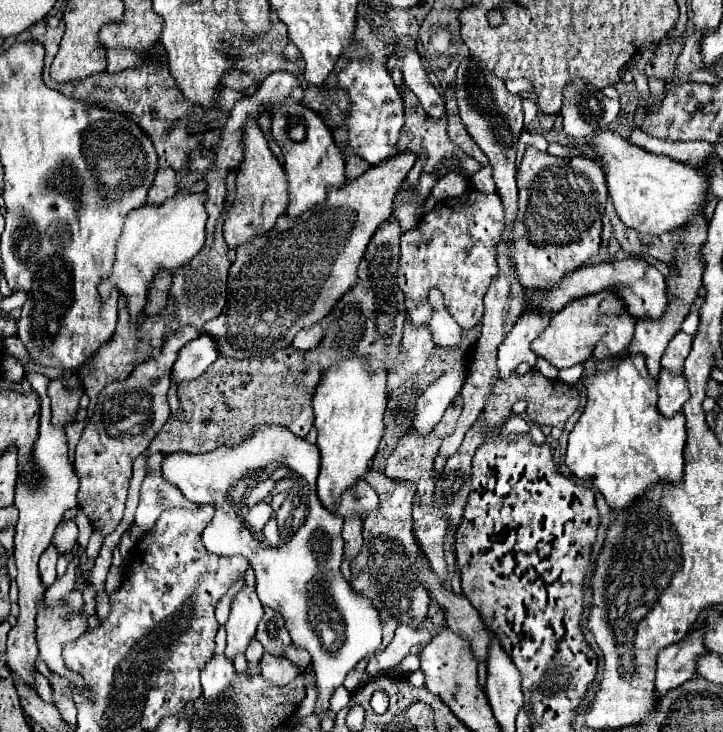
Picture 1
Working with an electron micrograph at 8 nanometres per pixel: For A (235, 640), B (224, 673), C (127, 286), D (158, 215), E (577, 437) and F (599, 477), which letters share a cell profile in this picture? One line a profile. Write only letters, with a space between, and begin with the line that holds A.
A
B
C D
E F

